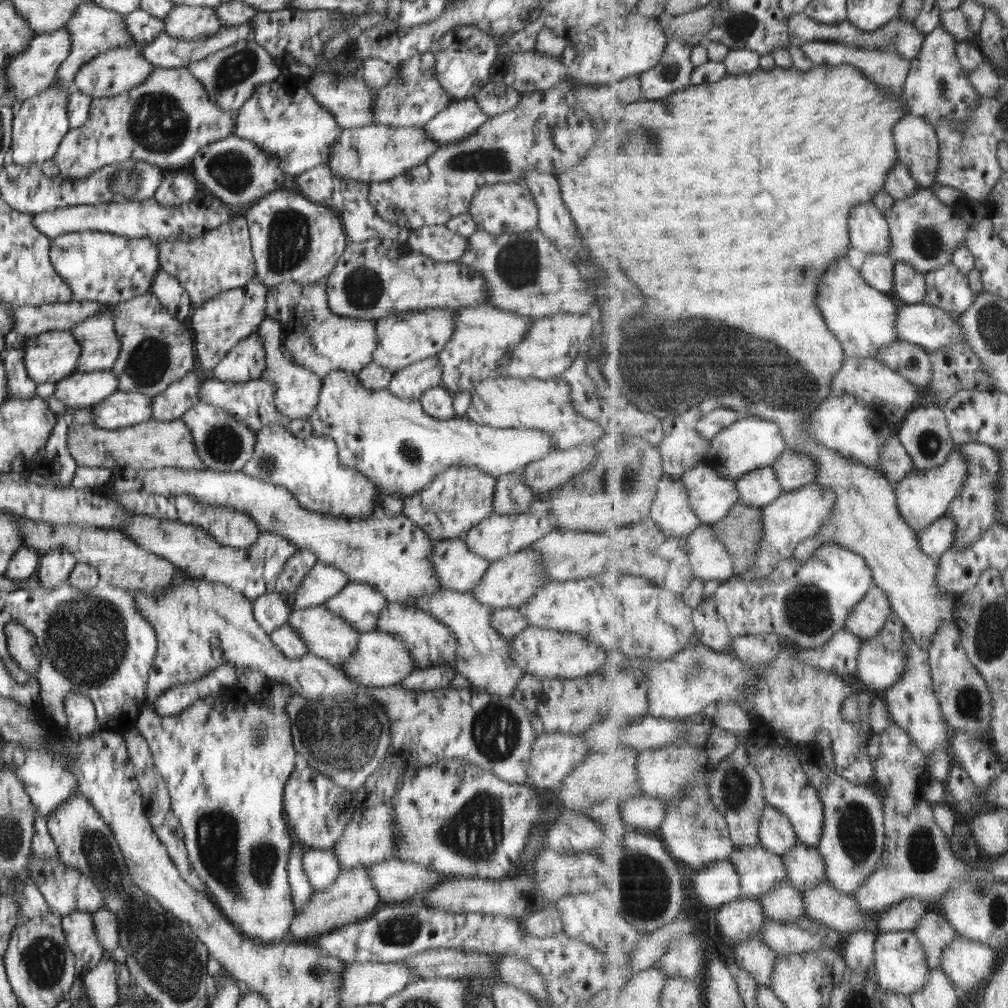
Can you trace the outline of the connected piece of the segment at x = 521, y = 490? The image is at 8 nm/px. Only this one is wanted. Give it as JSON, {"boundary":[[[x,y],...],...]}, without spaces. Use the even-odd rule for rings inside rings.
{"boundary":[[[520,472],[496,477],[493,510],[499,515],[523,513],[533,498],[534,492],[520,476]]]}

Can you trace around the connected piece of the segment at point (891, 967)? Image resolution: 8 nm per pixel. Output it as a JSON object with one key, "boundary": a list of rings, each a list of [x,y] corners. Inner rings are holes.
{"boundary":[[[884,931],[877,940],[878,979],[886,990],[914,994],[930,982],[933,968],[926,945],[916,931]]]}

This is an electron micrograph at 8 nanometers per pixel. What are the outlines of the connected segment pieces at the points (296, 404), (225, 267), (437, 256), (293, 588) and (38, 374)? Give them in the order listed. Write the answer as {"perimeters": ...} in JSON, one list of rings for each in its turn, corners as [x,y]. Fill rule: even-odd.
{"perimeters":[[[[266,317],[257,328],[261,341],[266,349],[266,369],[262,373],[262,378],[266,378],[268,382],[272,382],[275,388],[275,405],[276,408],[291,419],[306,420],[314,413],[316,405],[319,401],[322,381],[314,372],[306,368],[298,366],[290,361],[288,357],[281,351],[283,344],[281,341],[281,322],[274,318]]],[[[233,218],[198,239],[156,242],[159,269],[186,289],[194,311],[218,293],[247,285],[254,279],[254,252],[245,218]]],[[[446,225],[410,230],[406,244],[418,254],[444,263],[459,259],[466,248],[466,240],[458,237]]],[[[297,547],[297,553],[284,563],[278,575],[278,587],[290,601],[294,599],[303,578],[317,561],[316,555],[310,549]]],[[[48,331],[27,337],[24,364],[36,385],[56,384],[76,372],[80,343],[71,331]]]]}

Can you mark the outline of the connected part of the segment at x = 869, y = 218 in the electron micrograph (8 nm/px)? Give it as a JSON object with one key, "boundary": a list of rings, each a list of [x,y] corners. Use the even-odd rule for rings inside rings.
{"boundary":[[[875,201],[863,202],[854,209],[851,231],[853,247],[867,255],[890,254],[894,247],[891,222]]]}

